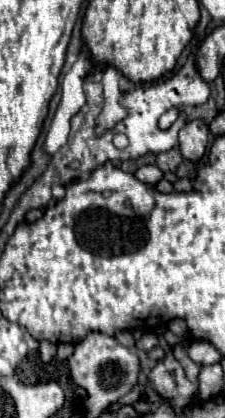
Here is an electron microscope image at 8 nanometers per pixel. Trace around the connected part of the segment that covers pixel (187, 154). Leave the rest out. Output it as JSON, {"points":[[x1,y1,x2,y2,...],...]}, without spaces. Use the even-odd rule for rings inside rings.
{"points":[[189,120,179,132,179,148,185,160,199,160,205,154,209,128,203,120]]}

